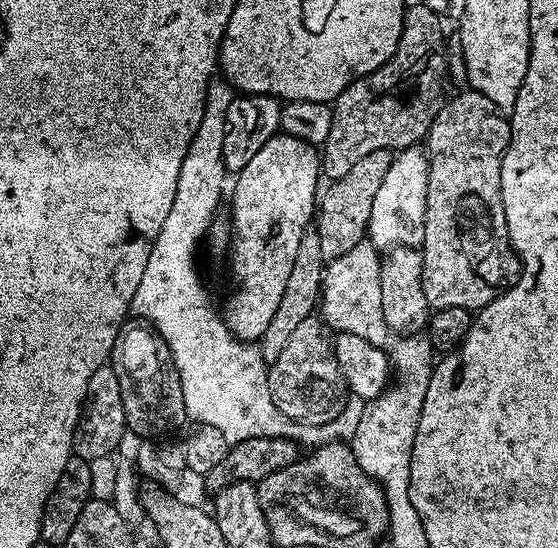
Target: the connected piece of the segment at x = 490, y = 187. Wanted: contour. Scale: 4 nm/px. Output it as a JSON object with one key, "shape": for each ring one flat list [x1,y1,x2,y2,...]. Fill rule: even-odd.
{"shape":[[460,91,456,98,445,100,441,104,438,115,430,127,426,138,426,152,428,155,428,194,426,195,426,215,424,216,424,240,422,242,422,291,426,291,426,299,433,310,442,307,462,307,469,311,479,311,491,303,499,293,504,292,520,278,522,262,512,247,512,240,508,237,508,224,502,207,502,175,500,168,504,162,504,152,508,149,508,140,512,137,512,126,509,118,496,109,485,95,473,91]]}

